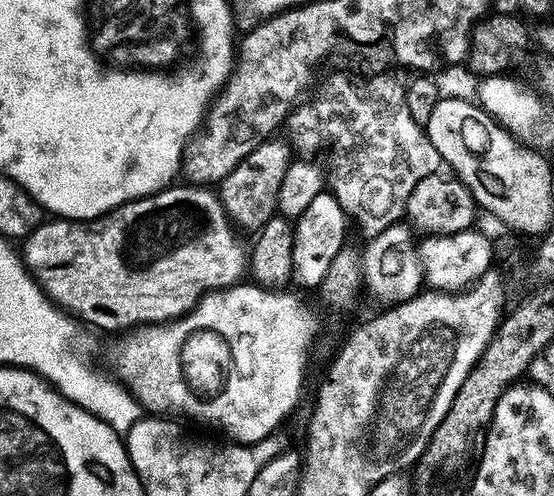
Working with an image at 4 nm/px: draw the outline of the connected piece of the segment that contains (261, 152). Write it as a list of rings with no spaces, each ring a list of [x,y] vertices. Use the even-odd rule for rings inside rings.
[[[273,138],[259,144],[245,160],[234,166],[234,170],[230,170],[230,174],[226,174],[226,178],[218,185],[220,202],[228,213],[229,221],[237,229],[249,228],[249,233],[255,234],[262,226],[266,226],[266,222],[270,222],[272,216],[277,215],[278,189],[282,186],[283,175],[294,159],[293,149],[281,140]]]

